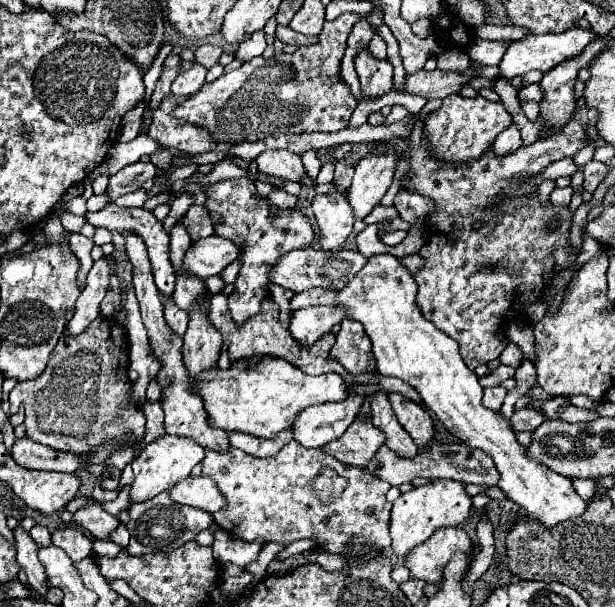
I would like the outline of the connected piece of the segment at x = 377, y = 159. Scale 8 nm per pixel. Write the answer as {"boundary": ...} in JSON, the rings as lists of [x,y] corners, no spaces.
{"boundary":[[[369,154],[355,168],[355,178],[351,182],[345,198],[349,200],[355,220],[363,220],[385,196],[393,182],[397,156],[389,154]]]}

